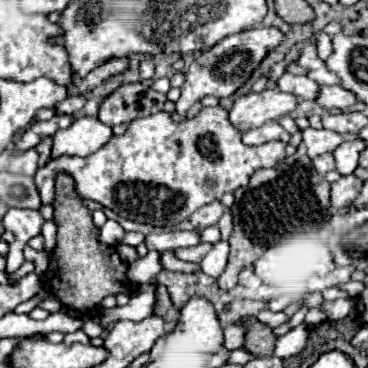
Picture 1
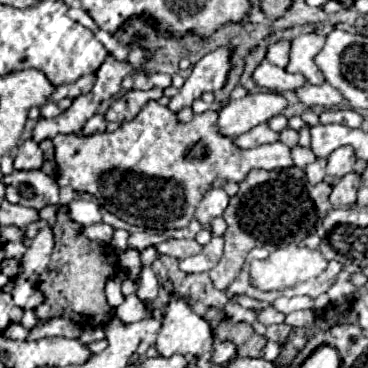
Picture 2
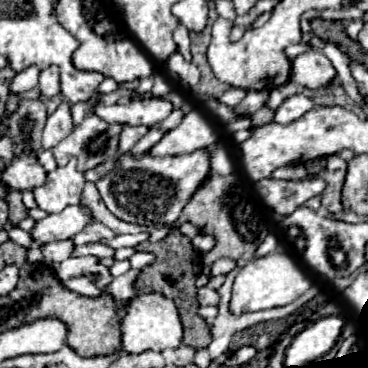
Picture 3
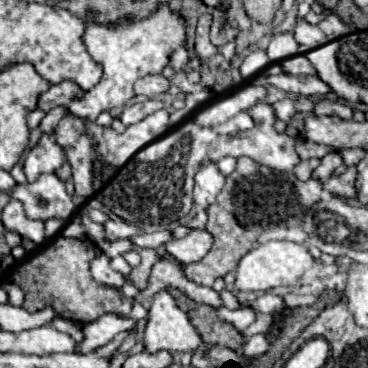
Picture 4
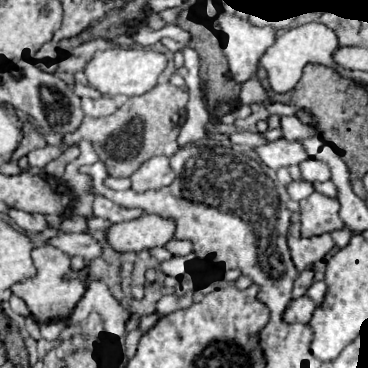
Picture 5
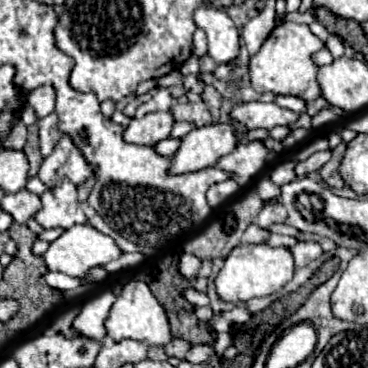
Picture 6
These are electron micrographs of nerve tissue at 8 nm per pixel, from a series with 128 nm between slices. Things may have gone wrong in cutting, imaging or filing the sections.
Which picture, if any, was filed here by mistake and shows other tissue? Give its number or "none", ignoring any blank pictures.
none

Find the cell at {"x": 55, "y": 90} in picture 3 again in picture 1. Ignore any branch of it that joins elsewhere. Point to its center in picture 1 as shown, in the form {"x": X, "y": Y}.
{"x": 117, "y": 66}

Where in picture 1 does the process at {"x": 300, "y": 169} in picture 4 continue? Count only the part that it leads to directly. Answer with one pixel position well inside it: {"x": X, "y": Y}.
{"x": 325, "y": 163}

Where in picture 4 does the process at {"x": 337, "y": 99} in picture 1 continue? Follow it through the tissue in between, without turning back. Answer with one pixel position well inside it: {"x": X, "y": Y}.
{"x": 305, "y": 86}

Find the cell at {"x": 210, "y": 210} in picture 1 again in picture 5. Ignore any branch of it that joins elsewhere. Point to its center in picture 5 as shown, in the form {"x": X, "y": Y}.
{"x": 155, "y": 172}

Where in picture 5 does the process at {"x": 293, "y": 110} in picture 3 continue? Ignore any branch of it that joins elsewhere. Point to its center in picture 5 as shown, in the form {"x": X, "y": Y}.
{"x": 30, "y": 222}

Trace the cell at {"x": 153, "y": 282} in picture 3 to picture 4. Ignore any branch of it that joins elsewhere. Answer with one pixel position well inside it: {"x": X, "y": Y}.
{"x": 217, "y": 332}

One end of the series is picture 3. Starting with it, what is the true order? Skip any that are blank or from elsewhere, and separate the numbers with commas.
3, 6, 5, 4, 2, 1

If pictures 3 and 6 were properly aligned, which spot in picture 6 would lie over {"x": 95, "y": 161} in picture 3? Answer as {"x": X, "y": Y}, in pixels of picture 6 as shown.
{"x": 92, "y": 182}

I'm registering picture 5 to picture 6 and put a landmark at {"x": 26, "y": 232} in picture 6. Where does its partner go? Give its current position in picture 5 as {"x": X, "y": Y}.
{"x": 355, "y": 195}

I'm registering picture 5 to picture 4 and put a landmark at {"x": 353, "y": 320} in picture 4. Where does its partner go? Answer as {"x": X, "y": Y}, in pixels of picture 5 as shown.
{"x": 52, "y": 5}

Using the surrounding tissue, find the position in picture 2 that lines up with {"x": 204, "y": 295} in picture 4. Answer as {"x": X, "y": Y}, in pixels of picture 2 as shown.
{"x": 208, "y": 302}

